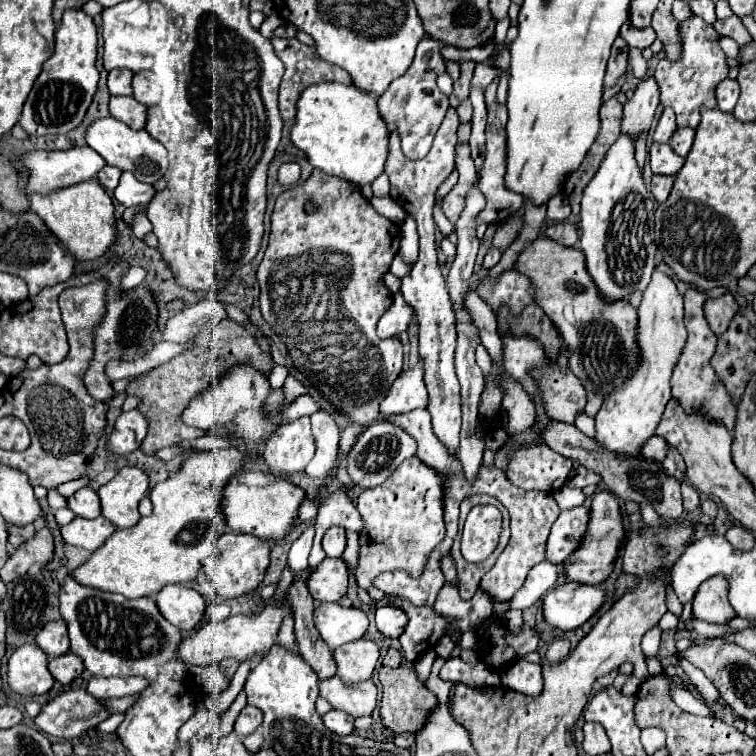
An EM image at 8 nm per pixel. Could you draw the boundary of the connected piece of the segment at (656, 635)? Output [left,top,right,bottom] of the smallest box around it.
[643,626,661,658]

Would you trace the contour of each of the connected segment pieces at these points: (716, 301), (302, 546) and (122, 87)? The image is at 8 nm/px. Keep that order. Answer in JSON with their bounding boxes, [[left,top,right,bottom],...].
[[705,292,739,336],[289,520,315,574],[107,70,133,96]]

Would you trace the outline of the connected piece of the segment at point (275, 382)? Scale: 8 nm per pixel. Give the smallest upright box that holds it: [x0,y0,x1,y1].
[269,366,287,390]

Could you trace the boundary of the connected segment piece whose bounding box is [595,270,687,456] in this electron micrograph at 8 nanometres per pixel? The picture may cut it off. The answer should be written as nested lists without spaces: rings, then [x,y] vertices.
[[[655,270],[637,308],[635,342],[639,344],[639,362],[629,374],[629,378],[623,382],[623,388],[611,392],[603,400],[603,406],[595,416],[599,444],[617,454],[639,456],[639,448],[645,444],[647,438],[653,436],[663,416],[663,410],[671,400],[669,380],[681,356],[685,340],[687,330],[683,324],[683,296],[667,274]]]

